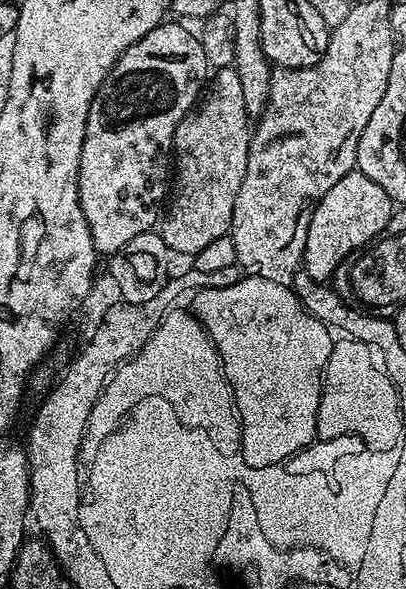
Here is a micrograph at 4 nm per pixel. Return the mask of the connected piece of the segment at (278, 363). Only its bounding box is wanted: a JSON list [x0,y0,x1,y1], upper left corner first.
[190,275,333,463]

